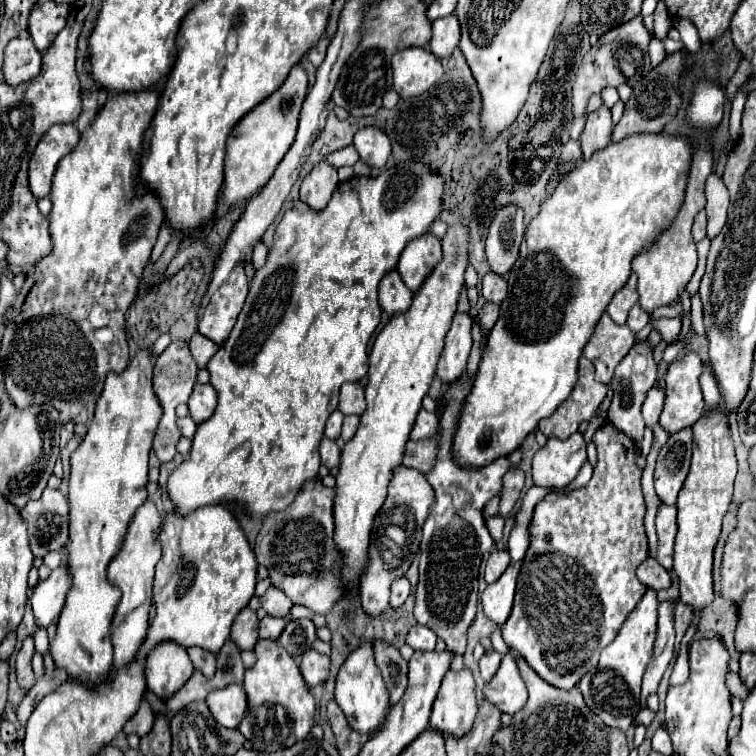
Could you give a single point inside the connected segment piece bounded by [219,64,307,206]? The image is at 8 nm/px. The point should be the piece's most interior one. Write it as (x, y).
(258, 143)

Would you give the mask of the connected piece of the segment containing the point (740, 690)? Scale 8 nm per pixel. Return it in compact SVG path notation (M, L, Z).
M727 672L727 688L729 688L729 692L731 692L733 696L739 696L741 700L745 700L747 694L749 694L749 692L745 692L741 680L737 678L737 672Z

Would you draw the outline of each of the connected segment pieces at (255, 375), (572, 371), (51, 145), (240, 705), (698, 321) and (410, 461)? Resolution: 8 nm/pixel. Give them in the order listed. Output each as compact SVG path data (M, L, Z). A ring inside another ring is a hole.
M409 160L409 162L401 162L401 164L393 164L389 166L385 172L381 172L379 176L353 176L351 180L345 180L337 186L337 190L333 192L331 202L327 204L325 210L317 212L311 210L307 204L297 202L291 210L287 210L281 218L281 222L277 224L275 230L275 242L271 246L269 258L265 262L263 268L257 270L255 280L249 288L249 296L245 300L245 308L237 318L235 328L231 330L231 336L227 338L227 342L223 342L219 346L219 350L215 352L215 356L209 360L209 374L211 374L211 386L217 390L217 408L213 412L213 416L197 426L195 438L193 438L193 446L191 446L191 454L189 460L181 462L169 476L167 482L167 490L169 490L169 500L175 506L177 516L189 516L193 510L197 510L199 506L207 506L207 504L223 504L223 502L237 502L245 514L263 520L269 512L279 512L283 508L287 508L299 488L303 488L303 484L307 480L317 478L319 474L319 442L323 438L323 430L325 430L325 422L331 416L331 412L337 408L337 398L339 398L339 388L345 382L357 382L367 374L369 368L369 360L367 360L367 344L371 340L371 334L375 332L379 320L381 320L381 306L377 300L377 286L379 280L397 266L399 254L403 252L405 244L421 234L425 234L429 230L429 226L433 224L433 220L437 220L439 212L441 212L441 198L443 198L443 188L445 182L437 176L431 174L431 170L427 168L427 164L417 162L417 160Z
M667 134L629 136L617 144L609 144L607 148L595 152L595 156L591 156L591 160L583 160L575 170L565 174L565 178L557 184L555 192L541 204L539 214L531 220L531 224L525 230L519 260L513 264L513 268L509 272L509 280L507 280L509 288L507 288L507 296L501 304L499 320L487 336L487 344L481 354L479 370L473 380L471 396L467 396L467 404L463 404L463 416L459 418L459 432L455 432L455 460L459 460L459 464L467 464L467 468L483 468L483 464L491 464L491 460L497 460L499 456L509 456L513 450L517 450L523 444L527 434L531 434L537 428L539 420L551 416L559 408L559 404L563 404L567 400L567 396L571 394L571 390L577 382L577 362L581 358L581 352L583 352L585 344L589 342L589 338L595 330L595 324L599 322L607 304L625 286L625 282L631 274L631 266L629 266L631 260L635 258L635 254L641 252L643 244L651 244L661 234L661 230L671 224L673 216L677 214L679 204L683 202L685 186L687 186L691 152L693 152L693 146L687 138L667 136Z
M57 124L39 140L29 162L29 190L39 200L51 192L53 172L63 156L67 156L79 142L75 124Z
M231 684L231 688L221 688L207 696L207 706L215 722L223 728L237 728L245 710L247 710L247 696L239 684Z
M697 292L693 297L691 298L691 323L694 331L706 337L706 332L703 324L703 306L700 299L699 292Z
M435 436L431 440L409 440L403 456L405 466L413 466L419 472L427 474L427 468L431 468L431 460L435 460Z

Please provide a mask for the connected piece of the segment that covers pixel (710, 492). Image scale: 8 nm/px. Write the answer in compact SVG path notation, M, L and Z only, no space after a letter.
M713 408L693 426L693 458L687 480L677 500L677 538L675 538L675 572L679 576L681 602L693 608L703 608L713 602L713 548L721 532L721 520L727 514L733 496L733 480L737 474L735 446L723 408Z

